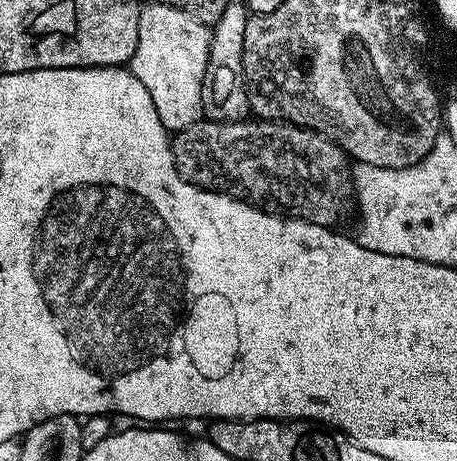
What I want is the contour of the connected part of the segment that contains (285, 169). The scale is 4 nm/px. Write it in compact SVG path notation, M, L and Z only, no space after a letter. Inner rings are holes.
M199 120L172 138L174 163L188 184L223 194L267 214L337 227L356 206L352 162L332 138L281 120Z

